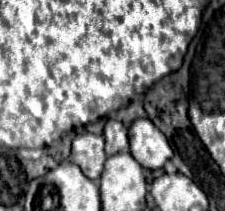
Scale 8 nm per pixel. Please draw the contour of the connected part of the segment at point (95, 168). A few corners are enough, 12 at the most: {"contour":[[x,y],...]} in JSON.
{"contour":[[78,134],[70,160],[98,180],[106,154],[104,136]]}

